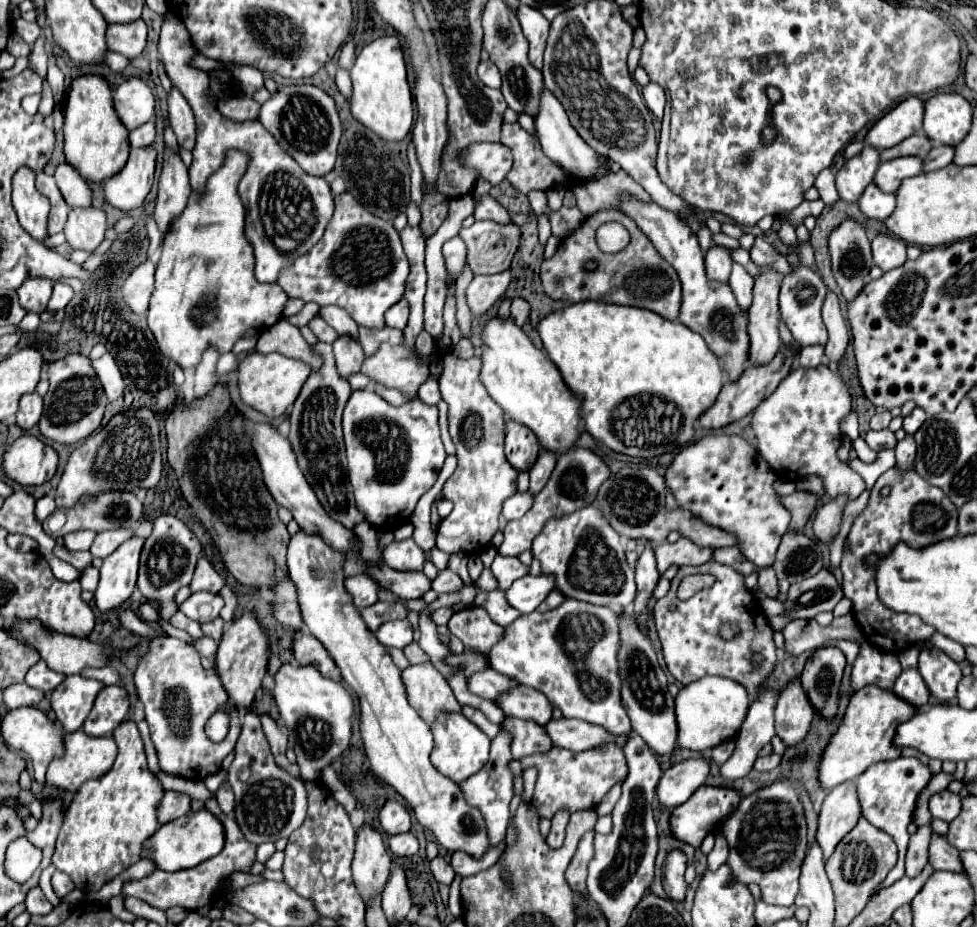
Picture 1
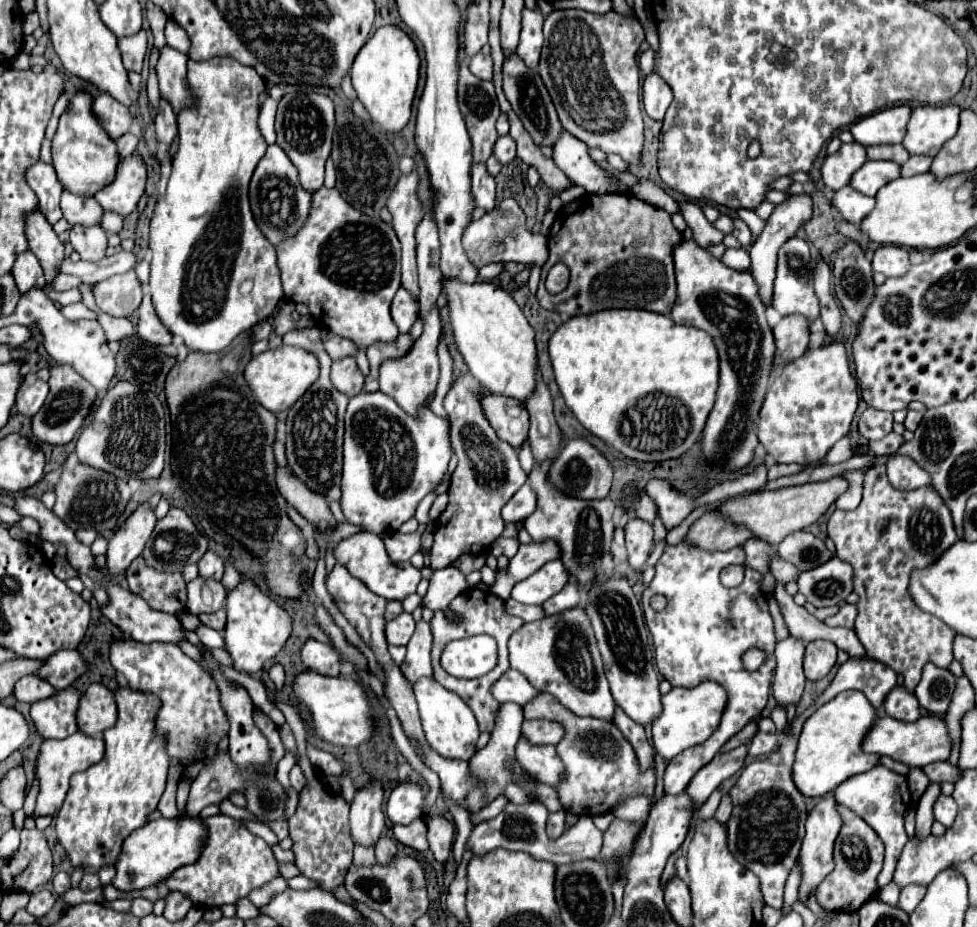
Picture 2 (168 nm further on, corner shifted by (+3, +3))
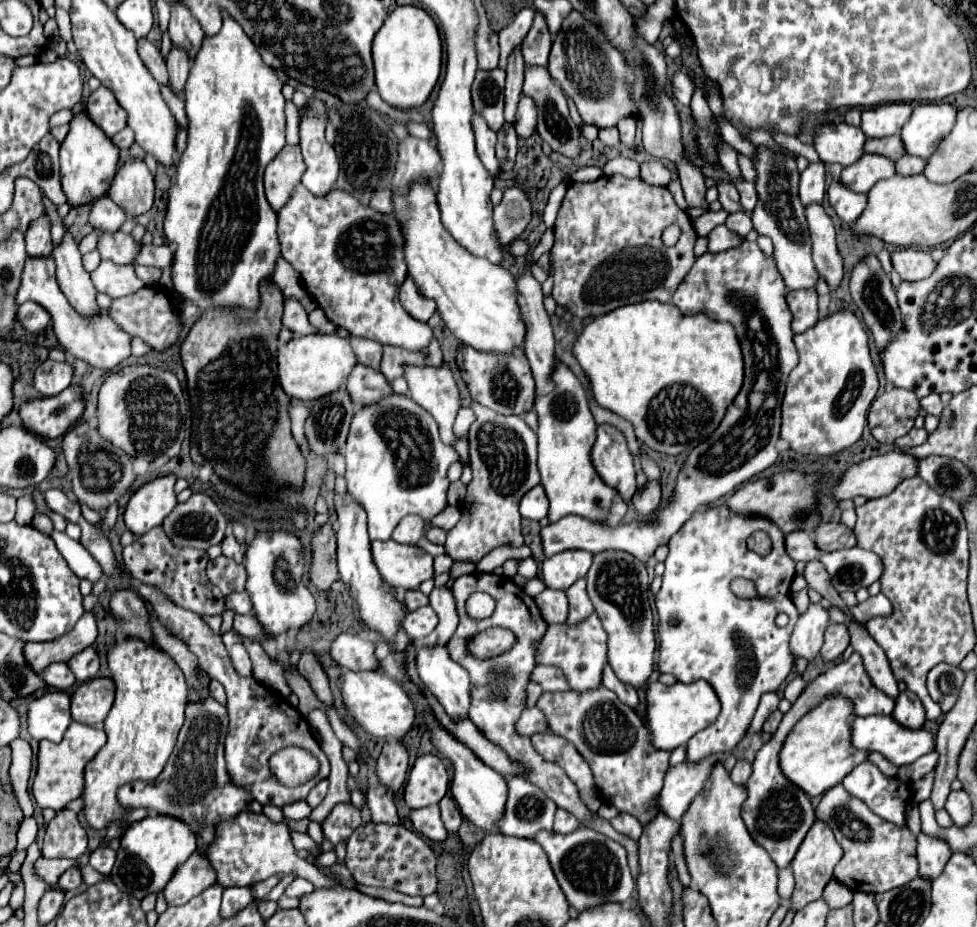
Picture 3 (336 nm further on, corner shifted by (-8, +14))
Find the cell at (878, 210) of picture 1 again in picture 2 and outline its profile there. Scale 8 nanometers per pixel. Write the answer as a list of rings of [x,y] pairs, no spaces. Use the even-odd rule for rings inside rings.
[[[844,187],[834,193],[832,203],[834,203],[834,207],[840,209],[840,213],[844,215],[846,221],[860,223],[874,209],[876,199],[868,197],[868,195],[860,195],[860,191],[856,191],[852,187]]]

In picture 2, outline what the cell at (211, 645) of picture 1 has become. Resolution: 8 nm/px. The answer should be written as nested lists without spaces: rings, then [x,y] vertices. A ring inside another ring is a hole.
[[[221,666],[223,674],[244,686],[255,706],[267,714],[277,726],[282,726],[286,719],[283,713],[275,707],[263,683],[247,673],[240,673],[235,669]]]

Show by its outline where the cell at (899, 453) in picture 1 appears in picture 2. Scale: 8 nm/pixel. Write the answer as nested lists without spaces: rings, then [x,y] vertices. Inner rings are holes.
[[[894,453],[888,457],[886,471],[888,471],[888,481],[896,489],[912,491],[912,489],[930,485],[930,475],[926,471],[922,471],[912,459],[908,459],[906,455],[900,455],[900,453]]]

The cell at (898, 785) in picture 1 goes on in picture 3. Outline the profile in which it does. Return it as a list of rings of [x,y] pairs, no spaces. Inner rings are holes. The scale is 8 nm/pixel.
[[[863,762],[843,778],[843,786],[883,820],[905,826],[905,806],[911,800],[909,784],[899,778],[887,778],[877,770],[877,766]]]

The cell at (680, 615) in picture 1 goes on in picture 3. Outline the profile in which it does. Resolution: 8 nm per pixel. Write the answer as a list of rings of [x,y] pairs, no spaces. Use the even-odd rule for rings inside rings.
[[[721,504],[721,508],[719,508],[719,506],[707,506],[707,508],[703,508],[703,510],[697,510],[697,512],[691,516],[691,520],[687,520],[687,522],[681,526],[681,530],[669,540],[669,554],[667,554],[667,560],[665,560],[663,584],[661,584],[659,594],[655,596],[655,606],[657,606],[657,614],[659,614],[659,626],[657,626],[657,636],[659,636],[659,662],[657,662],[657,670],[659,670],[659,674],[673,674],[679,682],[685,682],[685,684],[687,684],[687,682],[693,682],[693,680],[707,680],[707,682],[715,688],[715,694],[719,694],[719,702],[721,702],[721,712],[719,712],[715,724],[711,724],[711,726],[707,726],[705,730],[697,732],[697,734],[687,742],[687,760],[689,760],[689,762],[701,760],[703,756],[709,756],[709,754],[727,754],[727,752],[731,752],[731,750],[741,742],[741,738],[747,734],[749,724],[751,724],[751,720],[753,720],[753,714],[755,714],[755,710],[757,710],[757,704],[759,704],[761,694],[763,694],[763,692],[775,692],[775,690],[783,684],[783,680],[789,676],[789,672],[791,672],[791,668],[793,668],[795,656],[791,656],[791,650],[789,650],[789,636],[791,636],[791,632],[793,632],[793,626],[795,626],[795,622],[797,622],[799,612],[797,612],[795,604],[791,602],[791,594],[789,594],[789,586],[791,586],[791,582],[793,582],[793,578],[795,578],[795,560],[791,560],[791,558],[787,556],[787,550],[783,548],[783,536],[785,536],[785,534],[783,534],[775,524],[771,524],[771,520],[767,520],[765,516],[753,516],[753,518],[751,518],[751,516],[743,516],[743,514],[731,512],[725,504]],[[755,530],[765,530],[765,532],[771,536],[771,540],[773,540],[773,550],[771,550],[767,556],[759,556],[759,554],[751,552],[751,550],[747,548],[747,544],[745,544],[745,540],[747,540]],[[737,576],[751,580],[751,582],[755,584],[755,590],[757,590],[759,596],[757,596],[757,598],[749,598],[749,600],[743,600],[743,598],[735,596],[735,594],[731,592],[731,588],[729,588],[729,582],[731,582],[731,578],[737,578]],[[779,612],[785,612],[785,614],[789,616],[789,624],[787,624],[785,628],[779,628],[779,626],[775,624],[775,618],[777,618]],[[671,618],[677,618],[679,624],[677,624],[677,626],[669,626],[669,620],[671,620]]]

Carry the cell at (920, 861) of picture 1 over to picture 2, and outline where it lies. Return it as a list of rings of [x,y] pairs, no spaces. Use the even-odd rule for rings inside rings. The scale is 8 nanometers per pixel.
[[[930,783],[928,789],[924,791],[924,795],[920,797],[918,811],[916,811],[916,839],[926,839],[930,835],[930,827],[934,823],[932,805],[934,805],[938,795],[940,795],[940,785]]]

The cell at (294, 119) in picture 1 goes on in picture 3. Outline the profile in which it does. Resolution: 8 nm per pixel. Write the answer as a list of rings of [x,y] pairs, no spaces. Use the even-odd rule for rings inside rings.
[[[309,100],[309,106],[301,110],[301,152],[307,166],[301,182],[315,196],[331,192],[339,174],[337,154],[325,140],[325,124],[325,104]]]

